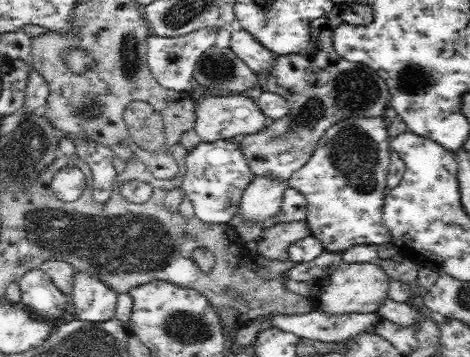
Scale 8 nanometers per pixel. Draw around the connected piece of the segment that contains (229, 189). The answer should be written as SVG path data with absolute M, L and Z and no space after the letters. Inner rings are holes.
M218 139L211 143L201 142L185 156L186 174L181 190L192 202L195 217L210 224L224 224L239 214L244 192L255 174L248 166L239 139Z

